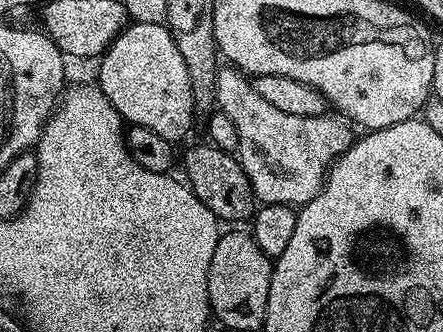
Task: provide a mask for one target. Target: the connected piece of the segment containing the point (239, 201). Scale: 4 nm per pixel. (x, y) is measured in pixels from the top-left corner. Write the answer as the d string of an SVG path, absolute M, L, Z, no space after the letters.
M213 144L194 146L186 155L181 155L180 166L186 169L185 181L190 191L197 196L200 204L208 208L226 224L242 224L242 221L253 219L256 209L254 189L244 172L242 163L229 150L221 150Z

